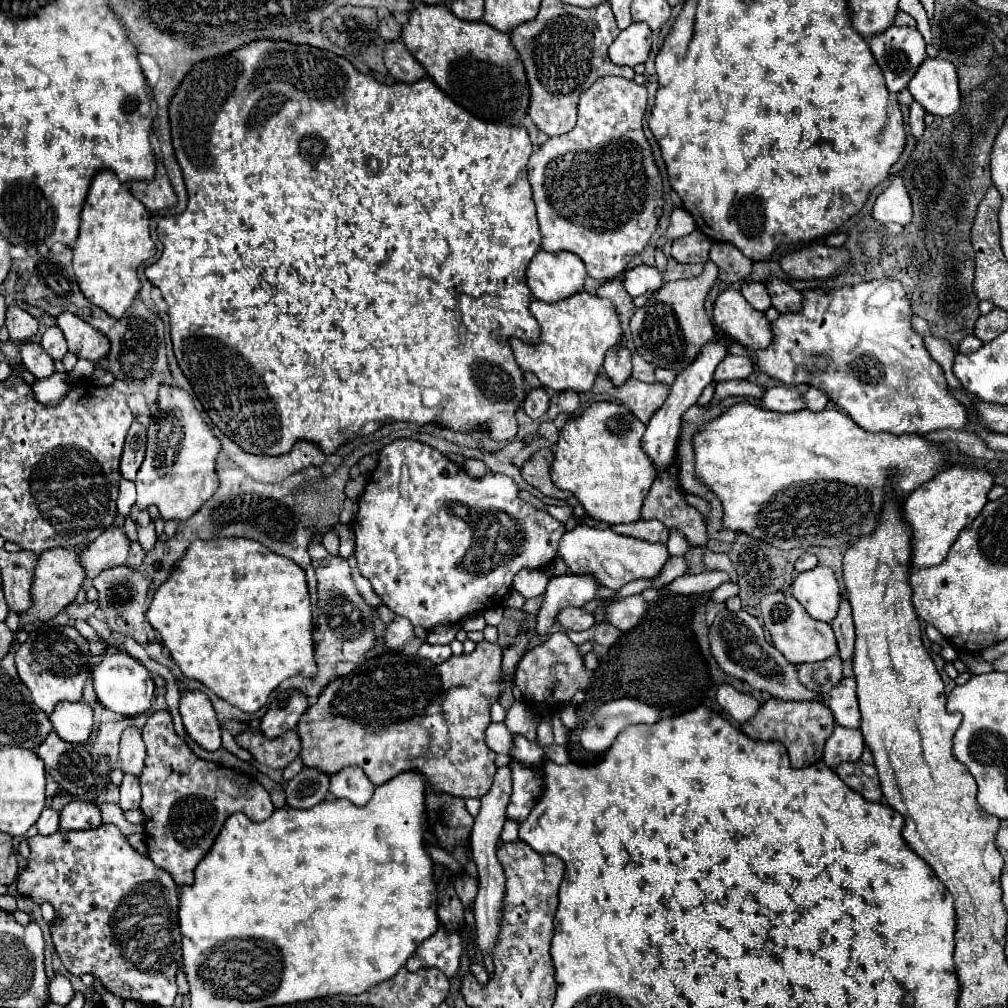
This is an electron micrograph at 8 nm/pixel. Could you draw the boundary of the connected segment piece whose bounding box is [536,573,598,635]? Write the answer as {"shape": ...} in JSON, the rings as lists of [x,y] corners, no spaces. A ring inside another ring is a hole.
{"shape":[[[566,573],[552,577],[536,615],[536,635],[548,635],[550,627],[556,623],[558,611],[562,611],[564,607],[584,607],[586,603],[590,603],[596,595],[596,589],[598,583],[590,575]]]}

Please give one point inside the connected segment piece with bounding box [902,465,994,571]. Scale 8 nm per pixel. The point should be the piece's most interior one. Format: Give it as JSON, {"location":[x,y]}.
{"location":[937,510]}

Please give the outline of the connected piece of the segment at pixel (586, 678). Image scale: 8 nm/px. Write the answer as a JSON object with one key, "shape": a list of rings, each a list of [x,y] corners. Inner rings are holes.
{"shape":[[[558,631],[552,633],[542,645],[530,649],[524,659],[520,659],[514,683],[520,687],[524,701],[546,709],[556,709],[562,703],[572,701],[576,691],[586,691],[592,685],[592,677],[594,673],[586,671],[578,645],[574,645],[564,631]]]}

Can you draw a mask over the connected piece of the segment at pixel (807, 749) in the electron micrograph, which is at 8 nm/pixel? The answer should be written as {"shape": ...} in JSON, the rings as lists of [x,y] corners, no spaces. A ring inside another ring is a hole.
{"shape":[[[770,697],[766,703],[760,705],[754,717],[742,723],[742,731],[754,741],[780,741],[788,751],[792,767],[808,767],[822,759],[824,741],[834,731],[834,719],[832,711],[824,703],[818,701],[796,703]]]}

